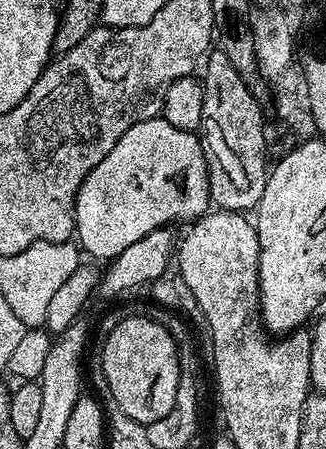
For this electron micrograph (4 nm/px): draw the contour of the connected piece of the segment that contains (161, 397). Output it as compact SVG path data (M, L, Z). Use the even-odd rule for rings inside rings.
M144 315L129 316L112 326L103 343L103 379L111 390L110 402L141 424L161 421L177 397L179 346L157 320Z

